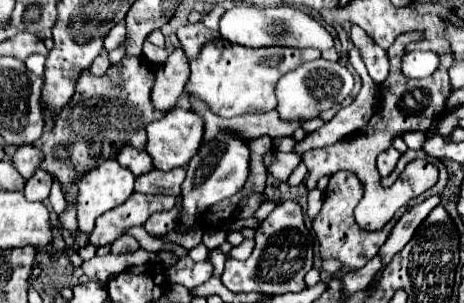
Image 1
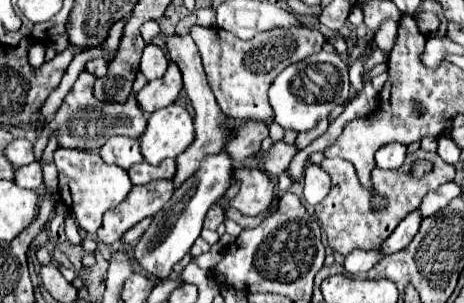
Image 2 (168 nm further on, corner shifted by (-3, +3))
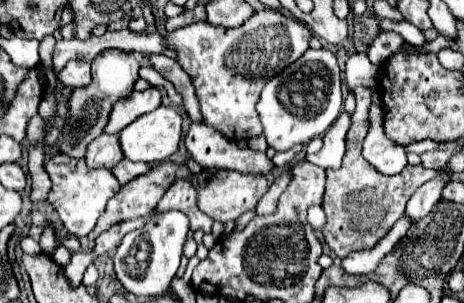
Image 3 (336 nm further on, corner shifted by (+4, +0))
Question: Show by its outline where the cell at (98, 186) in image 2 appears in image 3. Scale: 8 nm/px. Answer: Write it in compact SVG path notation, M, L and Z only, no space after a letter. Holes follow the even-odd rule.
M55 154L45 164L45 172L49 174L49 178L53 182L47 200L53 206L53 210L59 214L67 234L75 236L75 238L83 238L95 228L97 218L105 212L107 200L113 198L117 194L117 190L121 188L121 184L111 174L111 170L107 170L107 168L93 170L85 164L85 158L77 160L77 158L69 158L65 154Z

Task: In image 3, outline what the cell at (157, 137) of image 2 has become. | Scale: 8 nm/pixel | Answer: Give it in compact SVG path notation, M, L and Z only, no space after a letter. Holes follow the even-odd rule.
M159 106L157 110L143 114L143 118L137 118L129 126L125 126L119 132L119 142L123 156L129 160L141 160L147 164L157 164L161 160L167 160L173 152L177 152L181 142L181 114L171 106Z

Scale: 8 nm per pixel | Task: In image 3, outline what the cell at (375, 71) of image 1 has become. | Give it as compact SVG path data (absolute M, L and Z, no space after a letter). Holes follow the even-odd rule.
M341 112L337 122L323 136L323 140L325 140L323 148L317 154L307 154L307 160L325 170L341 168L341 160L345 154L345 136L347 136L349 126L351 126L351 116Z

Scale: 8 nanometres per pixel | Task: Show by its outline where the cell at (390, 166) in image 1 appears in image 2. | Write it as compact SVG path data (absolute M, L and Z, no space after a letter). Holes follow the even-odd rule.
M390 143L386 147L380 147L380 151L376 153L376 165L380 169L398 169L404 161L404 155L406 155L406 145Z

